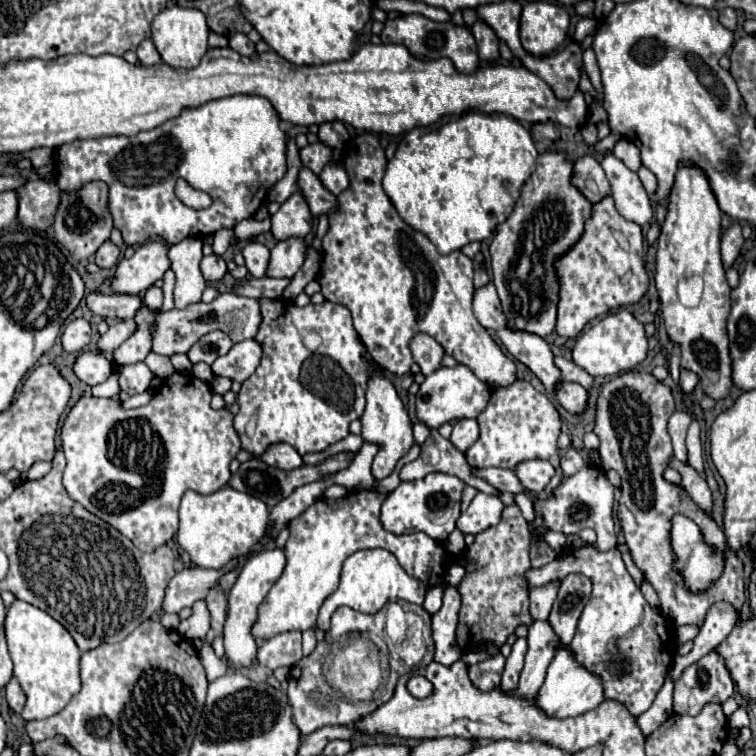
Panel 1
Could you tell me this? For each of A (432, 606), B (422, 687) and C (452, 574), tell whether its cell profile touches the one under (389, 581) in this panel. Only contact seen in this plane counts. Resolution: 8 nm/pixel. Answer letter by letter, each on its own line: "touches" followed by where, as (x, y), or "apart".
A: touches (425, 595)
B: apart
C: apart

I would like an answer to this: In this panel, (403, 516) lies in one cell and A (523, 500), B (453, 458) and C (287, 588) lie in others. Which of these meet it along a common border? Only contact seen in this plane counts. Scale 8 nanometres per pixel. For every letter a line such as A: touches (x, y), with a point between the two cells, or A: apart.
A: apart
B: touches (436, 471)
C: touches (402, 534)

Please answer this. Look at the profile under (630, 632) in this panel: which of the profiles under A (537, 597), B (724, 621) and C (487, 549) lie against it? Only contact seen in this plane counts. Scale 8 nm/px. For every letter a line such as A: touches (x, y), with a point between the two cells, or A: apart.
A: touches (544, 585)
B: touches (670, 664)
C: touches (524, 580)

